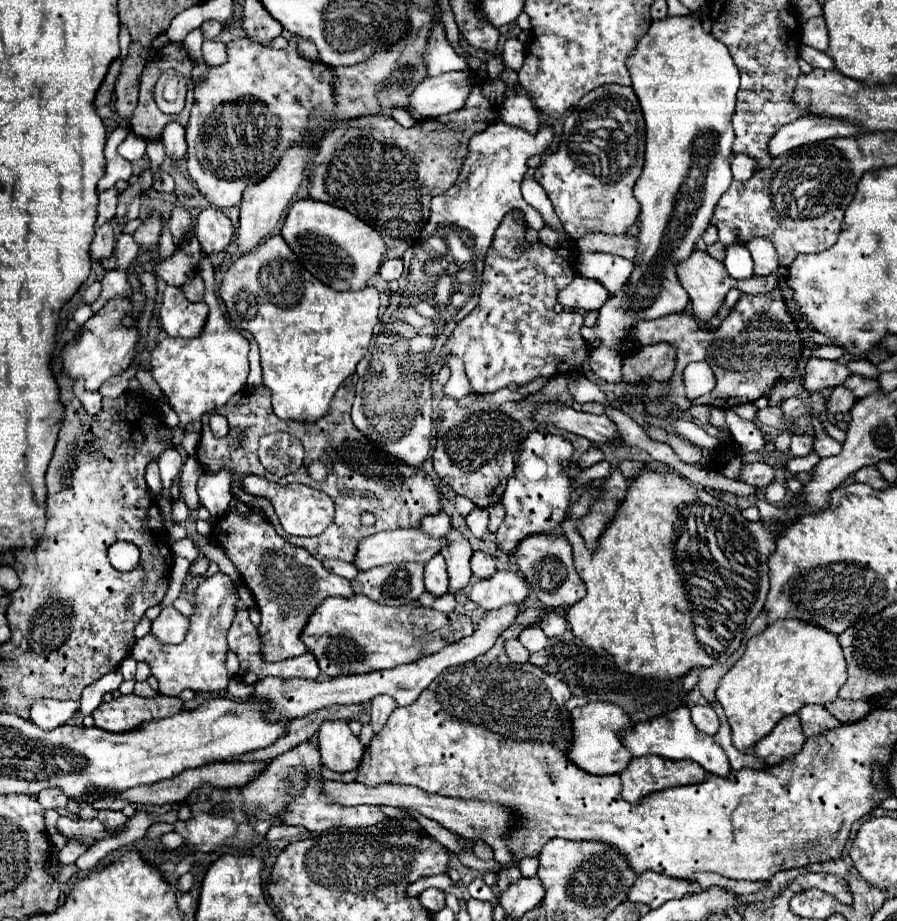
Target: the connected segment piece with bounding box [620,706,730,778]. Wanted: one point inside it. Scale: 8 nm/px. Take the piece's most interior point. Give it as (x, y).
(673, 736)

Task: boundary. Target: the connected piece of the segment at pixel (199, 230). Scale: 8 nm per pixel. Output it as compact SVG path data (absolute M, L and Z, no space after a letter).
M204 208L196 220L196 238L208 256L222 252L234 234L230 218L218 208Z

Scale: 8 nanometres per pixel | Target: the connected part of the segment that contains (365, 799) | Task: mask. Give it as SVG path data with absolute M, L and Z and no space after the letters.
M324 780L324 792L336 800L338 804L344 806L358 806L358 804L386 804L386 806L398 806L398 808L414 808L420 814L436 820L440 826L444 826L446 830L460 834L466 840L472 842L486 842L488 846L492 846L498 862L502 866L510 866L512 860L512 852L508 852L508 844L504 844L504 828L508 828L508 820L512 816L508 816L508 808L500 808L500 804L484 804L484 802L476 802L476 800L452 800L446 796L432 796L416 786L400 786L400 784L378 784L378 786L362 786L358 782L330 782Z

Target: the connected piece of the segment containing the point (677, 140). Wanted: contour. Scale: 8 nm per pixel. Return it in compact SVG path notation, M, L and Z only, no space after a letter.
M668 16L664 20L654 20L648 32L640 38L634 52L628 56L628 72L632 78L632 90L638 96L642 114L646 120L646 162L642 176L634 186L634 196L640 202L640 232L638 232L638 254L634 258L634 272L628 284L598 310L598 326L582 328L582 338L586 342L600 338L602 346L620 352L634 320L652 320L672 312L684 312L690 298L676 276L676 264L686 260L696 248L696 240L704 234L710 224L714 206L720 196L728 190L732 182L730 160L732 160L732 114L736 106L736 92L740 84L740 74L730 58L728 48L714 36L704 32L700 18L688 16Z

